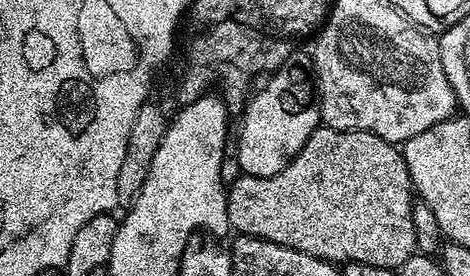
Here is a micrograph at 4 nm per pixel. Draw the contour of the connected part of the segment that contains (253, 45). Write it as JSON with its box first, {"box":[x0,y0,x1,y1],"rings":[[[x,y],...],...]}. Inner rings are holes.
{"box":[177,19,293,118],"rings":[[[228,19],[190,37],[183,54],[185,66],[177,92],[180,107],[190,105],[208,95],[212,82],[219,76],[219,92],[230,117],[239,118],[244,115],[251,96],[253,76],[261,72],[271,74],[284,67],[290,61],[288,58],[293,50],[290,39],[278,35],[269,36],[256,28],[253,24]]]}

